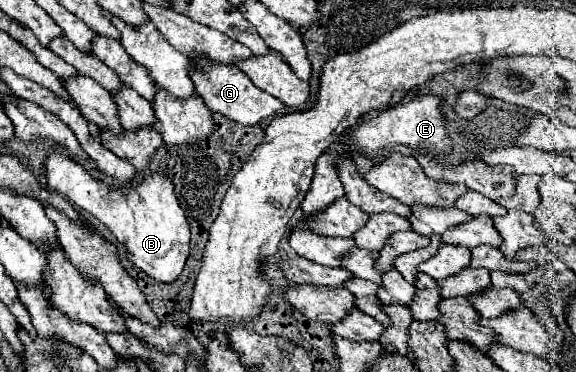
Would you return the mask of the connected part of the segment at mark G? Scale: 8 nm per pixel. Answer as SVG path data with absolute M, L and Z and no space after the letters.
M204 58L194 60L194 64L196 64L196 68L192 72L194 86L196 86L198 94L202 96L202 100L206 102L206 106L212 112L224 114L226 118L230 118L234 122L240 122L242 126L252 126L252 124L262 122L268 116L280 114L286 108L274 96L262 92L260 88L254 88L254 84L250 84L250 80L244 76L244 72L240 72L236 66L234 68L228 68L228 66L222 66L222 64L220 66L212 66Z

